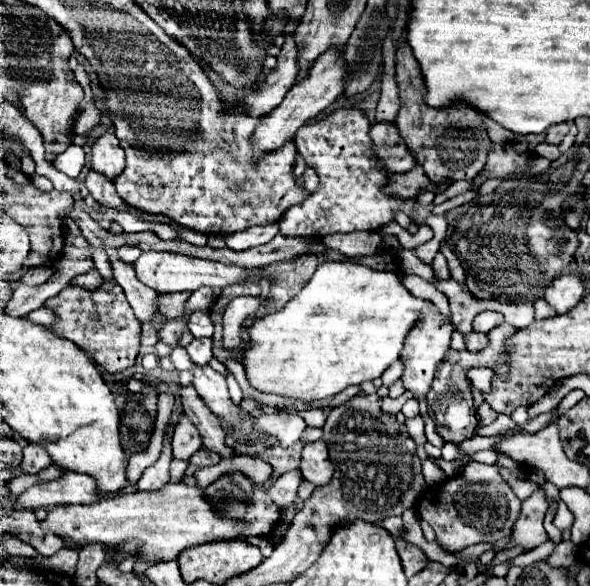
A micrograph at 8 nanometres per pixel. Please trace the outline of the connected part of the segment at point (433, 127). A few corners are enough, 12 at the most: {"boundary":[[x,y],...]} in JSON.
{"boundary":[[397,39],[395,123],[433,183],[473,179],[493,141],[487,115],[425,103],[421,67]]}

